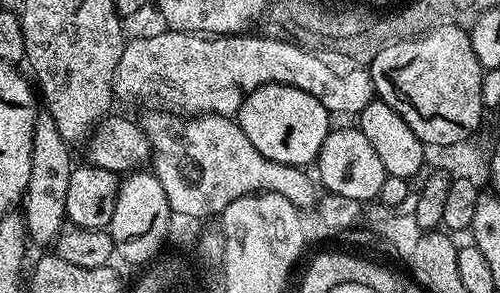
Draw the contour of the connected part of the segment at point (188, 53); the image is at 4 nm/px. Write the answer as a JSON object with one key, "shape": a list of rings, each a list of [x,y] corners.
{"shape":[[[168,29],[156,37],[131,38],[122,50],[120,65],[114,74],[117,94],[127,95],[130,99],[143,99],[159,112],[173,112],[179,117],[237,116],[243,98],[269,83],[304,89],[304,93],[316,97],[316,101],[320,101],[320,105],[324,105],[324,109],[335,116],[357,116],[364,105],[376,98],[369,70],[363,64],[361,67],[357,58],[345,56],[344,53],[309,51],[287,40],[267,38],[262,33],[254,34],[199,35]]]}

